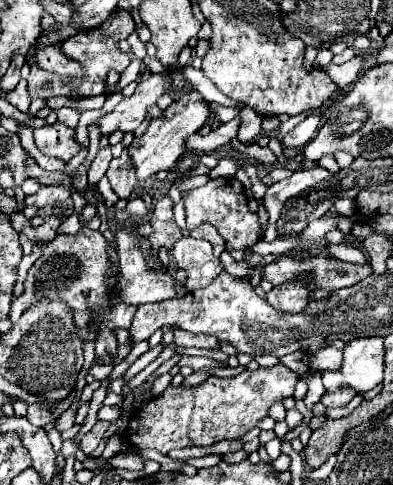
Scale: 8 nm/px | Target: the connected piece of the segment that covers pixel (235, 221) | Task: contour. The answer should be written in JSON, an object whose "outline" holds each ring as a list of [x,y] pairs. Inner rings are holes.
{"outline":[[[218,177],[210,179],[204,187],[188,191],[184,197],[186,207],[186,223],[188,229],[196,229],[202,223],[210,223],[218,229],[218,233],[226,239],[226,249],[248,249],[260,241],[260,219],[256,213],[248,209],[246,193],[243,185],[235,177]]]}

